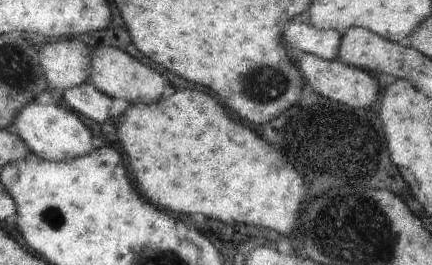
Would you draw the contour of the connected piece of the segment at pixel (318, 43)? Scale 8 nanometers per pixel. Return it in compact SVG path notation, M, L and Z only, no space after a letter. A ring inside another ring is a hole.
M293 19L284 29L284 41L325 60L336 60L340 49L341 34L333 29L318 29L306 20Z

